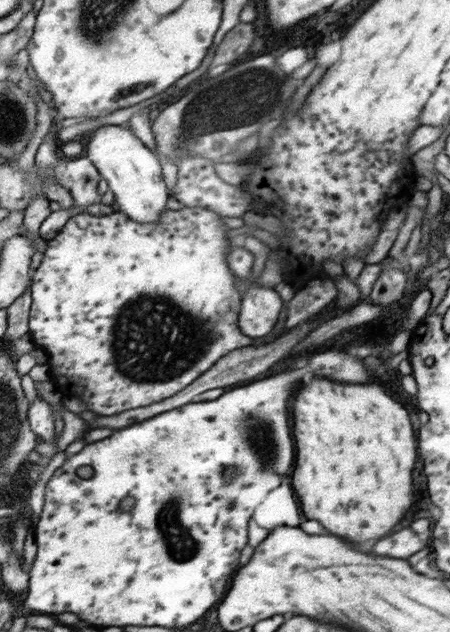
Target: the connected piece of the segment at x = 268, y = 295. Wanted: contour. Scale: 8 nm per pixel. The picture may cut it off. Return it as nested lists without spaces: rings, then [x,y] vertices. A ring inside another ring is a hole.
[[[254,279],[245,289],[240,305],[240,332],[252,340],[260,340],[260,336],[268,334],[277,323],[283,305],[276,291],[258,288]]]

